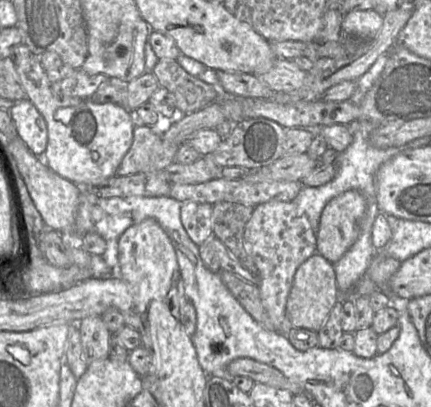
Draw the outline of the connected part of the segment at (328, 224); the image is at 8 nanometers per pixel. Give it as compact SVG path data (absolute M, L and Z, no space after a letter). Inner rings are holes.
M348 190L324 207L316 230L316 253L336 263L357 240L367 201L357 190Z

